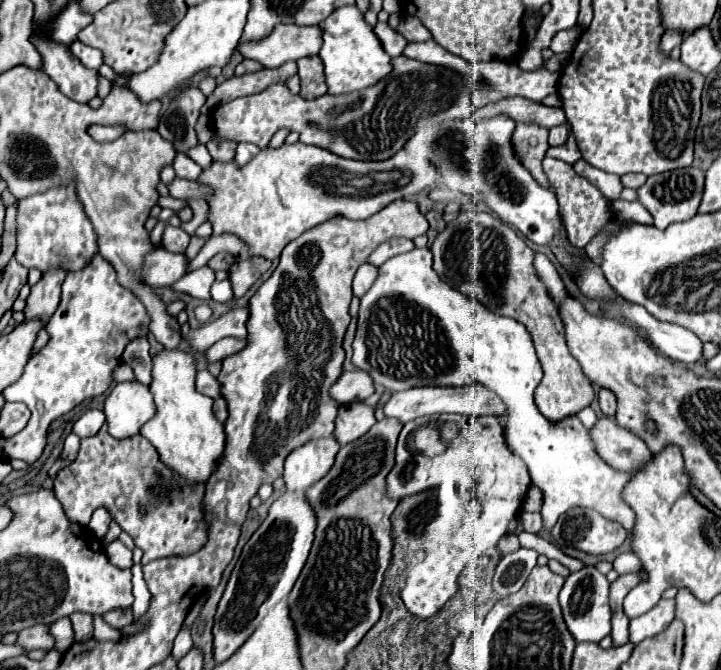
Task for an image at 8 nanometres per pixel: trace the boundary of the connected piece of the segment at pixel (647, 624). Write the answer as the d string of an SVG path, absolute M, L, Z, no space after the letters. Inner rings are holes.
M662 599L648 613L630 621L630 641L640 643L646 637L662 633L674 619L674 599Z

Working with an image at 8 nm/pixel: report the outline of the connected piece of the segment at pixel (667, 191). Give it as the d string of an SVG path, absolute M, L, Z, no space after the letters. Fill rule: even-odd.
M696 167L688 169L676 169L666 171L658 175L650 175L642 187L638 187L638 201L648 209L648 213L654 217L656 227L668 227L674 221L686 221L694 217L696 207L700 203L700 195L704 189L704 171Z

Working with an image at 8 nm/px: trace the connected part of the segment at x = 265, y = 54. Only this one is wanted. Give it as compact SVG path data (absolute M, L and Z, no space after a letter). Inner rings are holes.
M278 25L268 39L262 39L260 43L244 43L238 49L244 57L256 59L264 67L280 67L288 61L318 55L322 49L322 29L318 25Z

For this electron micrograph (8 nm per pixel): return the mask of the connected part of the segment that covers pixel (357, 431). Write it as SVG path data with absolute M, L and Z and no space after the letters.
M362 403L344 405L344 407L340 407L340 413L336 417L334 437L340 445L352 443L358 437L362 437L374 423L376 423L376 419L374 419L372 407L366 407Z

